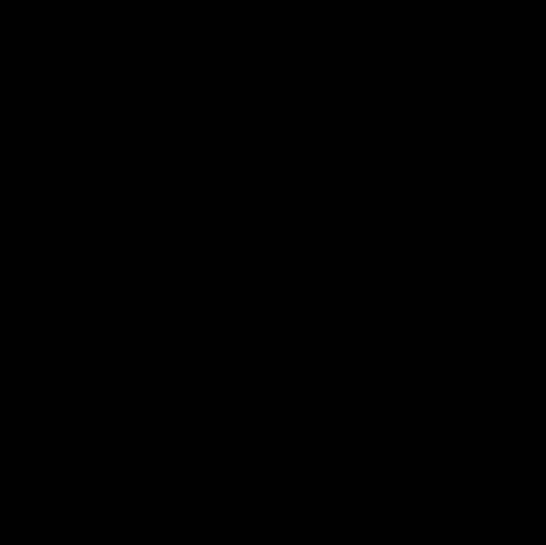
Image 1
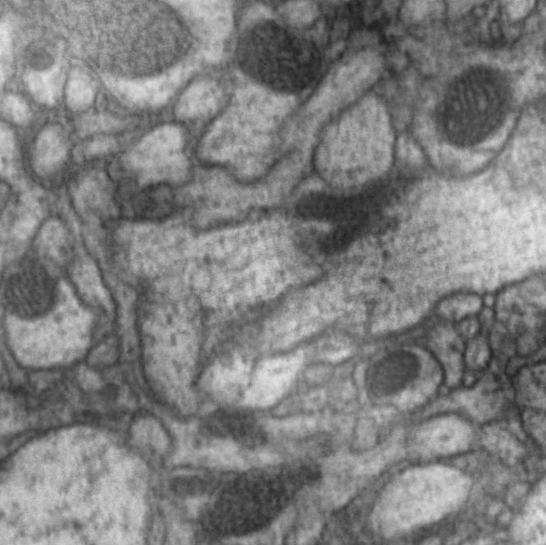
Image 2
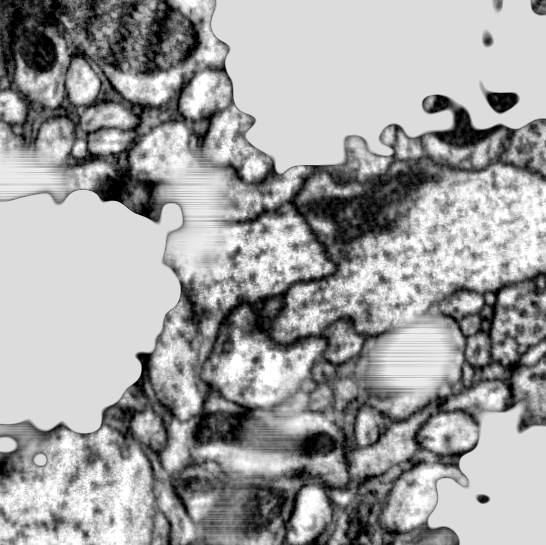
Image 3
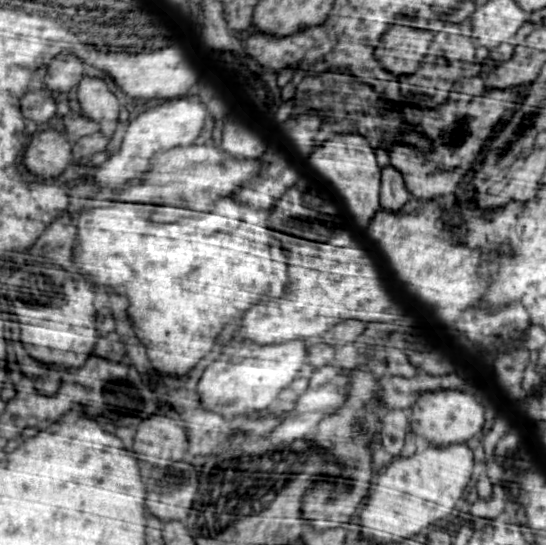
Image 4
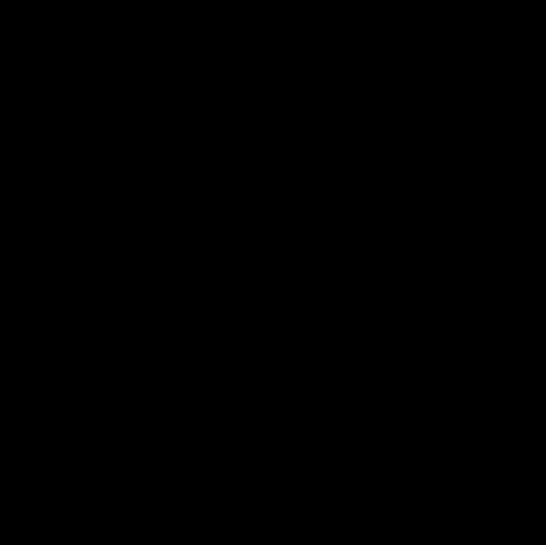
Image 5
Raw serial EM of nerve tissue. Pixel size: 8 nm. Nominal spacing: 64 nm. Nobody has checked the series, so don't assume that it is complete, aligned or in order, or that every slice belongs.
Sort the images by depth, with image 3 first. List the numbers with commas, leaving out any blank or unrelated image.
3, 2, 4

